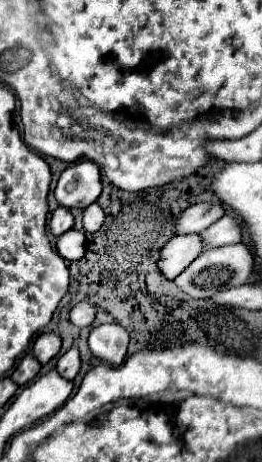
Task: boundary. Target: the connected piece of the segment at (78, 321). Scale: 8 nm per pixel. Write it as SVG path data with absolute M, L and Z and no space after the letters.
M77 303L71 311L69 311L69 321L75 327L89 327L95 319L95 307L89 303Z

